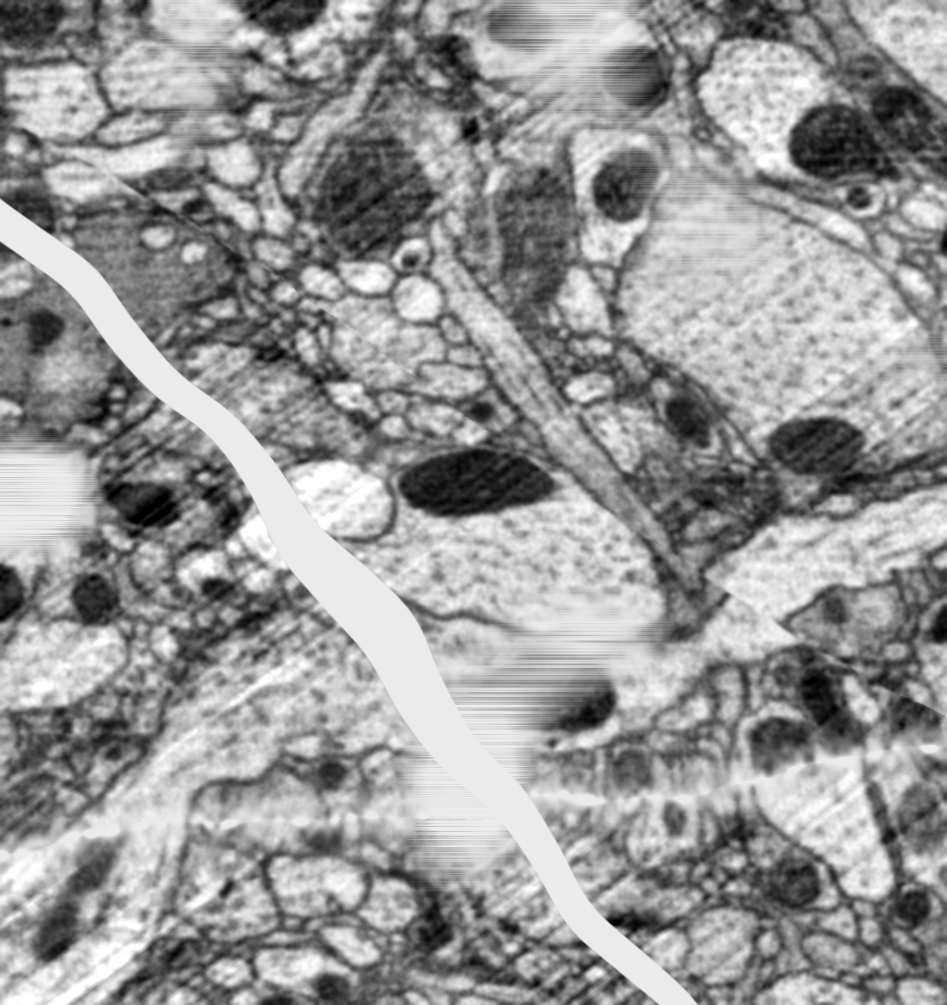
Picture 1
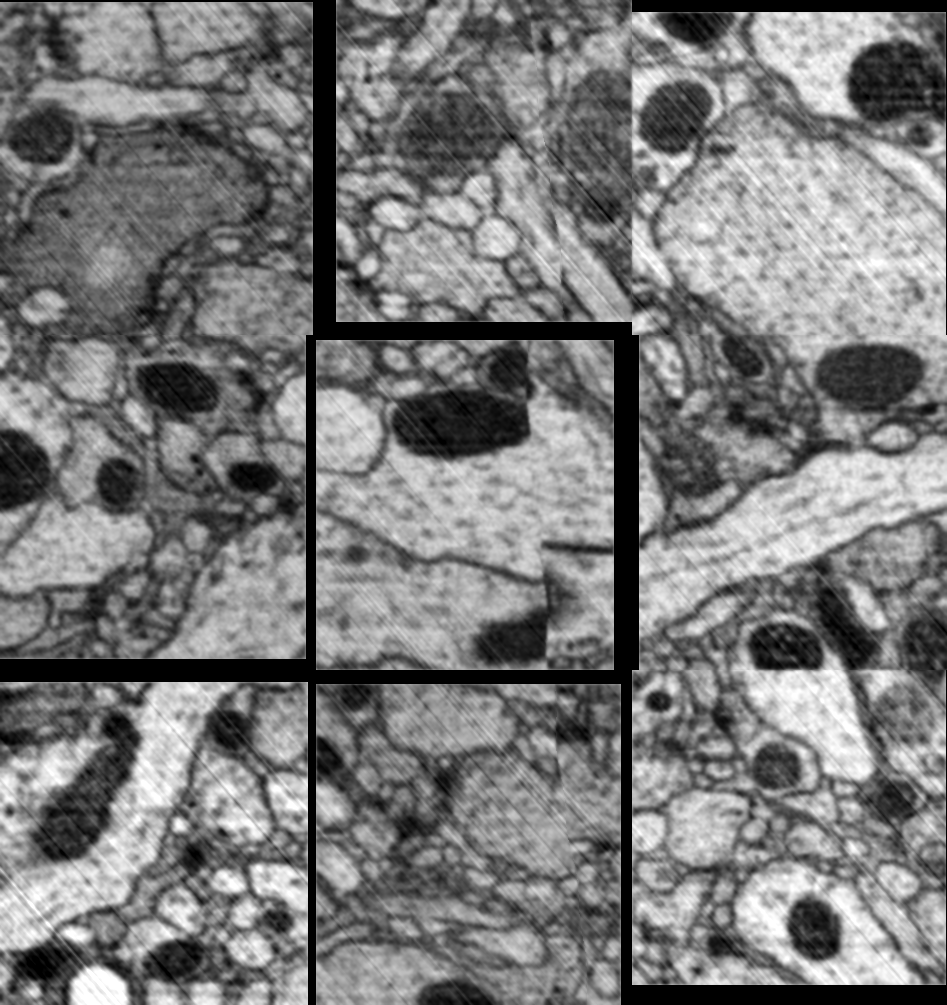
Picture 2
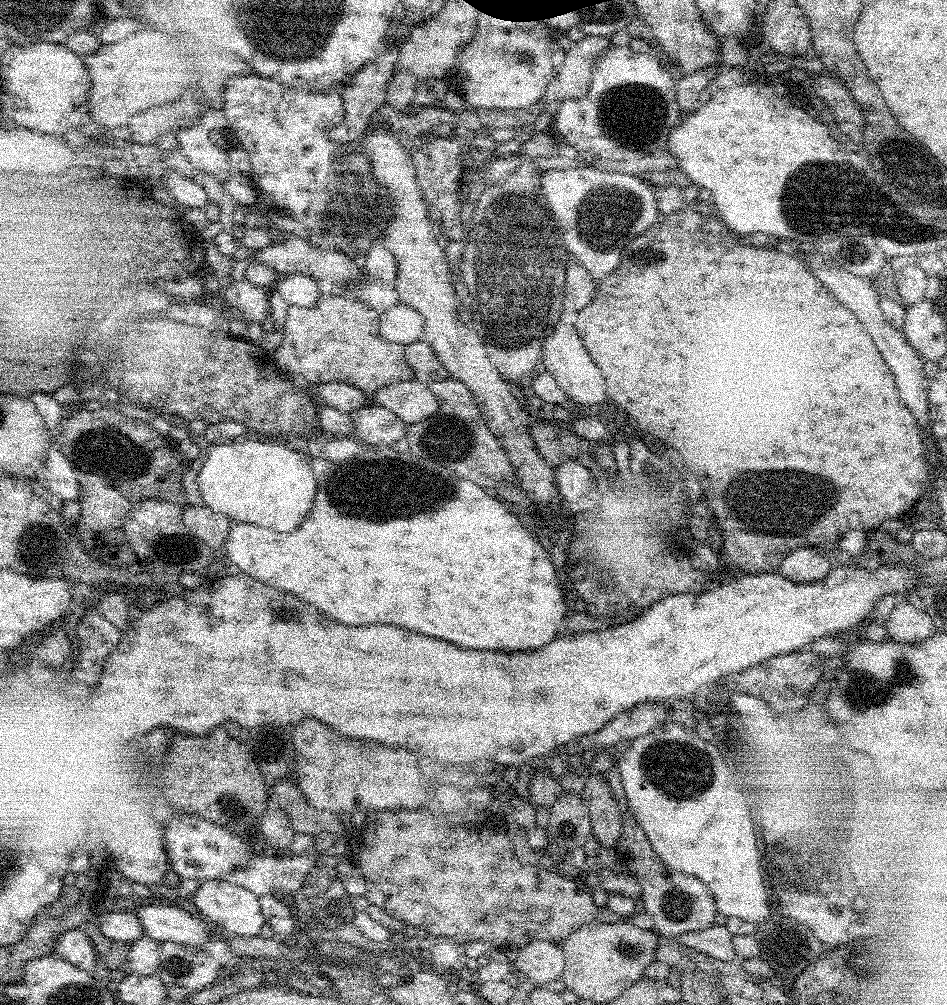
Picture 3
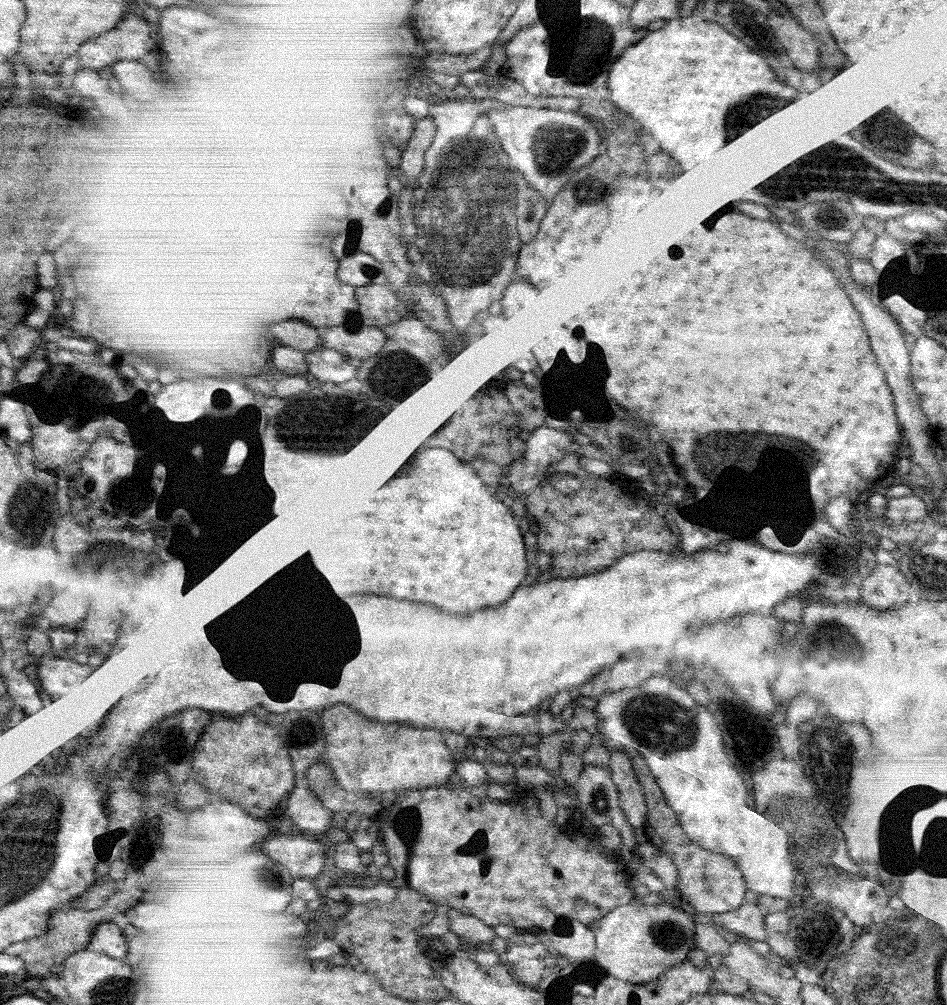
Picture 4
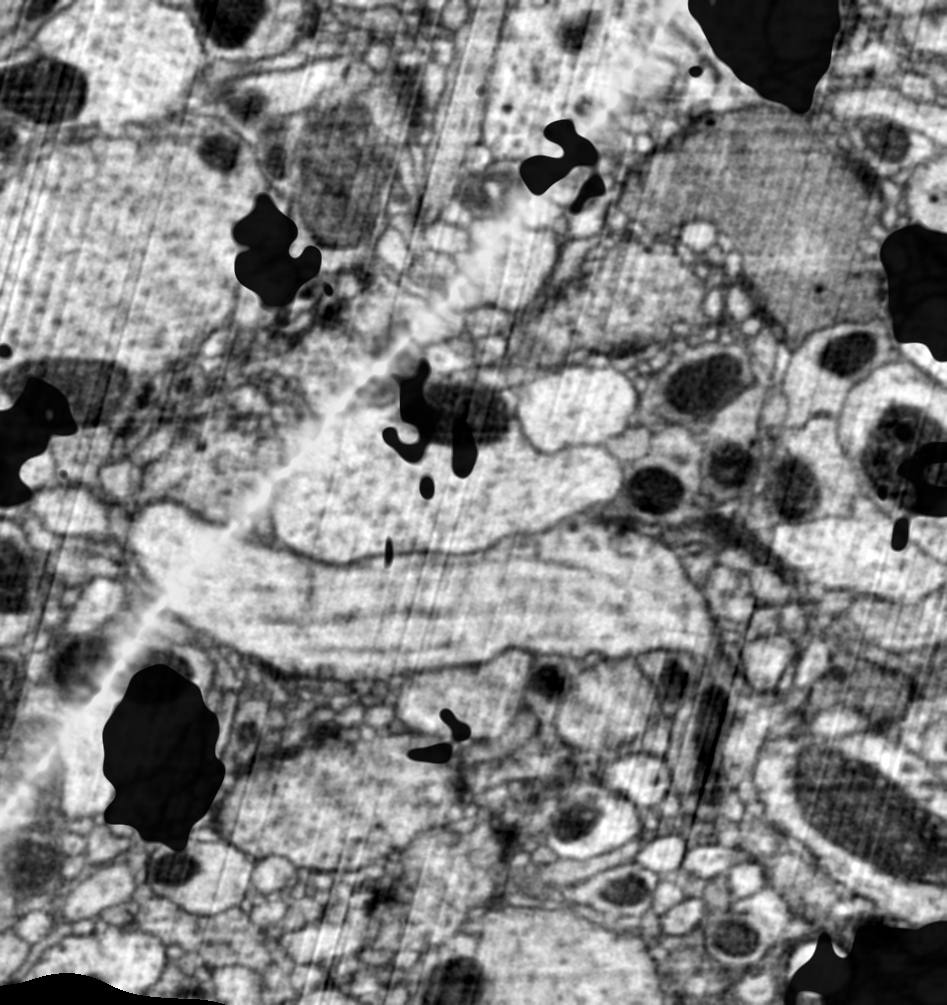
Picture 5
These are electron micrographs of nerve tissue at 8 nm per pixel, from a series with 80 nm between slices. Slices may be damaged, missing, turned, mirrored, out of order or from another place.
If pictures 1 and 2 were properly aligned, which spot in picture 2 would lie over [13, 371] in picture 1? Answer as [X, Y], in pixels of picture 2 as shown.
[59, 262]

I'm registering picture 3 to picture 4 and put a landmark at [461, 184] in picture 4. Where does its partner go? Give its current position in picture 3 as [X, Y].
[505, 243]

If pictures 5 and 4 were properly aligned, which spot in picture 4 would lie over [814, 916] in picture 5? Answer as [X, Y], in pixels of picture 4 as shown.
[35, 975]

